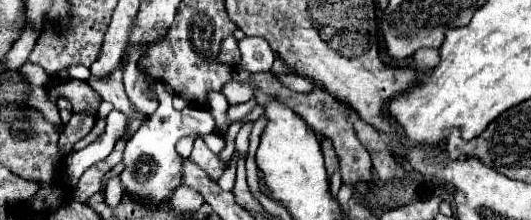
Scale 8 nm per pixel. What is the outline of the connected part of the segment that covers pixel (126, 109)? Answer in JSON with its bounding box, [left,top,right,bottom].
[87,60,145,118]

